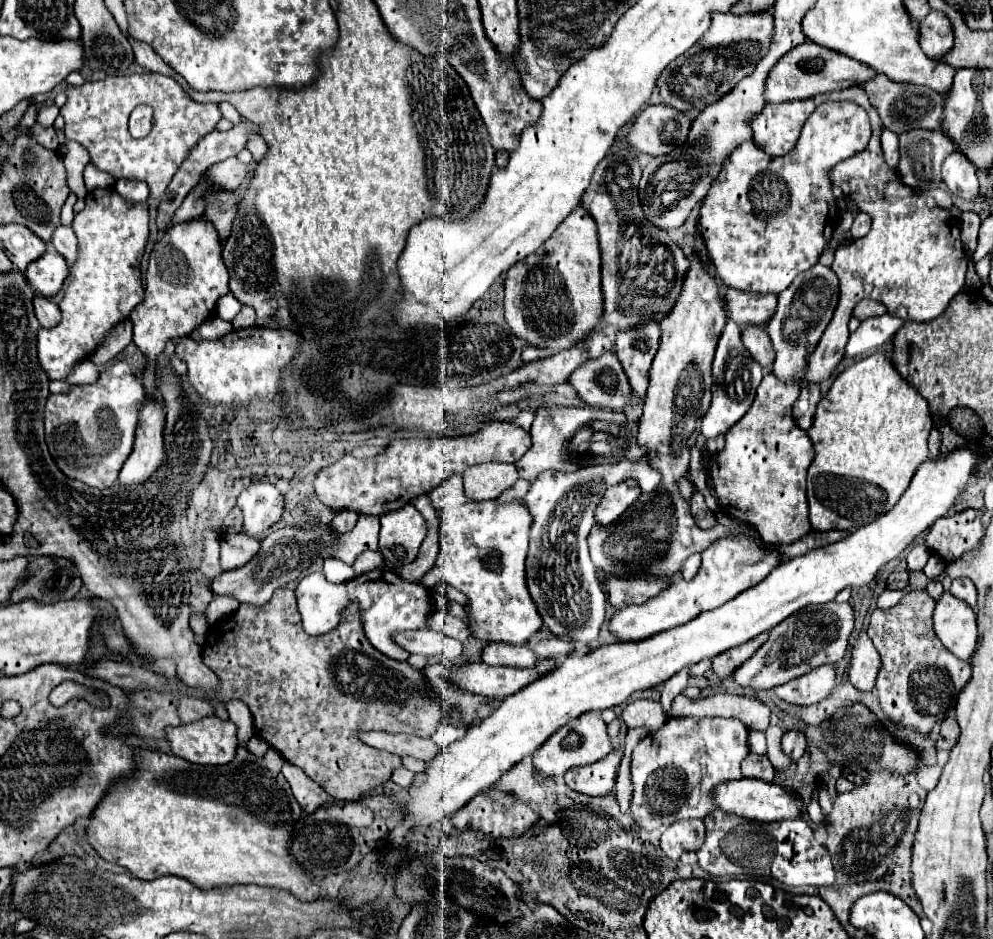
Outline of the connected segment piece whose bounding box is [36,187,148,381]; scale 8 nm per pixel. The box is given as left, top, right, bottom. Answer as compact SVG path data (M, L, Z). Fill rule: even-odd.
M112 187L96 189L86 195L86 207L80 211L80 215L74 215L72 229L78 237L78 257L76 257L76 263L72 263L70 267L68 285L60 301L62 321L50 329L42 327L36 343L40 365L50 381L66 379L68 373L80 361L92 357L92 353L98 349L98 345L104 341L110 329L116 327L120 321L128 319L130 311L138 303L142 303L142 297L144 297L142 279L140 279L140 259L148 239L148 205L130 205Z

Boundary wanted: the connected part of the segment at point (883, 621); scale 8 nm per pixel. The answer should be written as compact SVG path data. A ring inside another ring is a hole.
M912 591L904 595L900 603L894 605L892 609L874 611L870 617L870 625L868 625L868 635L872 643L876 645L880 659L882 659L882 665L876 677L876 693L878 693L880 705L892 721L916 727L920 733L930 733L936 721L942 721L944 717L952 713L952 709L956 707L956 695L960 693L960 689L968 683L972 675L970 663L954 657L934 635L932 631L934 605L936 601L926 591Z

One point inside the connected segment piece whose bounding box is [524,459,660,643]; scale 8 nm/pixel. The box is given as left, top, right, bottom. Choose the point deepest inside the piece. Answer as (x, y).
(563, 582)

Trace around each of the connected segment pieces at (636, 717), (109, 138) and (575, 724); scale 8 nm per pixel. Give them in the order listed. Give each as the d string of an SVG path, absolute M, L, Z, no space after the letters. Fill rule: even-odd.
M638 699L622 709L622 721L626 727L646 727L650 731L658 731L664 725L666 717L660 703L652 699Z
M140 73L140 75L124 75L124 77L106 77L104 81L86 81L84 85L76 87L76 85L68 85L66 89L68 101L66 105L60 109L66 125L64 125L64 135L66 139L74 139L78 141L82 147L86 147L86 151L90 153L90 161L100 169L110 173L116 179L130 179L130 181L144 181L150 187L150 197L156 199L156 203L160 203L160 199L164 197L164 191L168 187L168 183L172 181L174 173L182 167L184 159L190 155L192 147L196 147L196 143L216 131L216 123L222 119L220 111L216 105L212 103L196 103L194 99L190 99L182 87L166 75L160 73ZM136 105L150 105L154 109L154 127L150 131L148 137L144 139L134 139L128 130L128 121L130 113Z
M584 713L576 717L572 723L560 727L556 735L548 737L546 743L532 753L532 765L544 777L560 777L572 767L596 763L598 759L606 757L610 751L612 751L610 737L606 733L606 723L602 721L602 717L598 713Z

